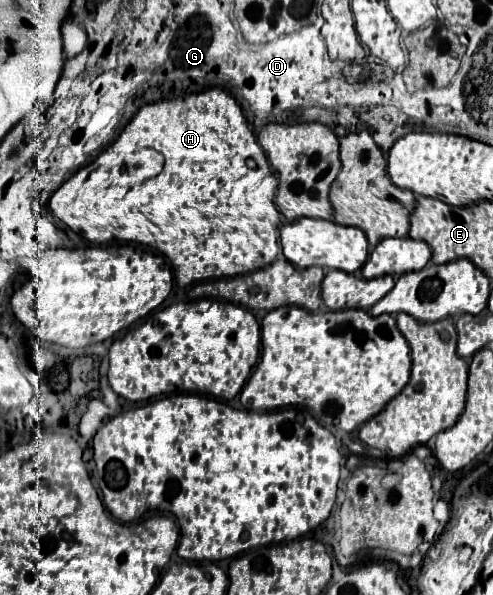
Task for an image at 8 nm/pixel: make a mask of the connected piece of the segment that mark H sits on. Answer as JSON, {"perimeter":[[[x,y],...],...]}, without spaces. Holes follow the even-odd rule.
{"perimeter":[[[210,88],[206,92],[200,94],[188,94],[184,98],[172,98],[172,100],[158,100],[154,104],[146,104],[142,106],[136,116],[126,124],[126,128],[122,130],[122,134],[116,138],[116,142],[112,146],[108,146],[106,150],[102,150],[94,162],[82,166],[78,172],[74,172],[50,198],[48,206],[52,210],[54,216],[58,216],[66,226],[70,226],[72,230],[84,234],[90,242],[96,244],[106,244],[106,242],[130,242],[130,244],[138,244],[144,248],[150,248],[162,256],[166,256],[172,262],[174,268],[174,278],[178,282],[178,286],[188,286],[192,282],[200,282],[200,280],[208,280],[208,278],[228,278],[228,276],[238,276],[244,272],[252,272],[252,270],[260,270],[270,266],[278,254],[280,254],[280,244],[278,244],[278,226],[280,226],[280,212],[274,206],[274,190],[276,190],[276,172],[272,170],[272,166],[266,160],[266,154],[262,152],[262,148],[258,146],[252,130],[246,124],[246,118],[240,110],[240,106],[236,104],[234,96],[228,94],[222,88]],[[136,148],[154,148],[164,156],[164,168],[158,176],[148,178],[144,182],[130,182],[130,174],[128,174],[128,160],[134,154]]]}

